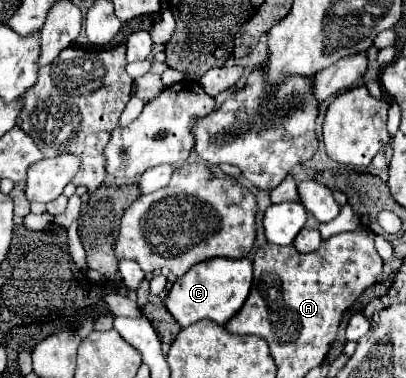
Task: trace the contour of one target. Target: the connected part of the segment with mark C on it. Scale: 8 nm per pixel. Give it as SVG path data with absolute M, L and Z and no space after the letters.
M225 257L209 259L205 263L197 263L197 267L191 267L185 273L185 277L179 277L173 283L165 299L165 307L181 327L189 327L201 319L211 319L219 325L225 325L245 303L251 289L251 279L253 279L251 261L245 257L243 259L225 259Z

